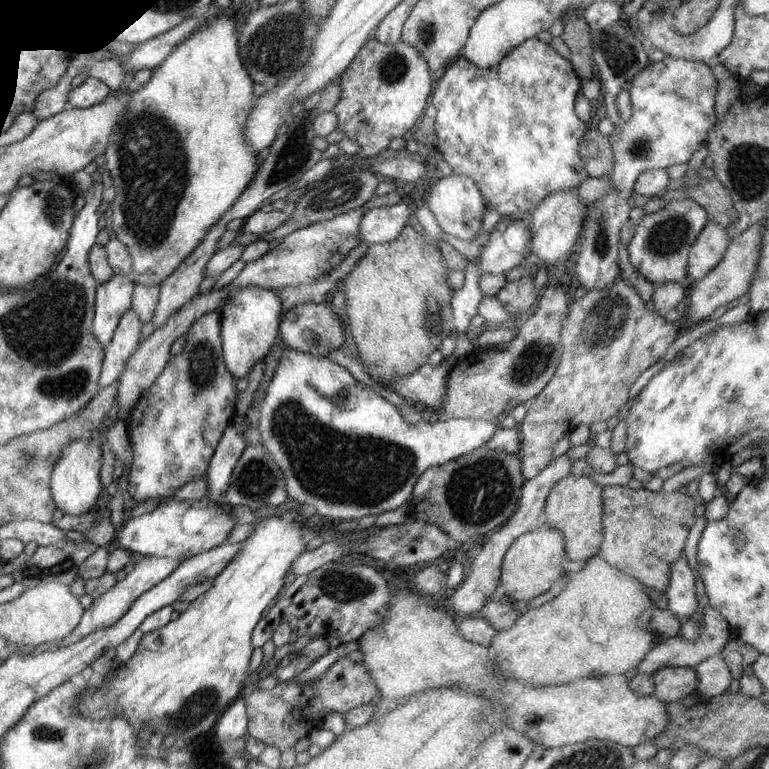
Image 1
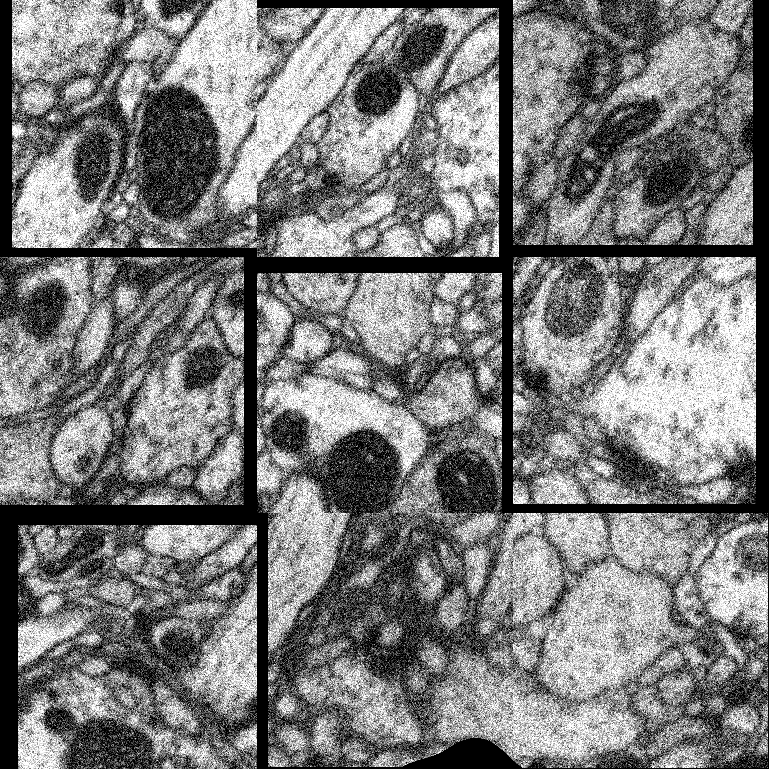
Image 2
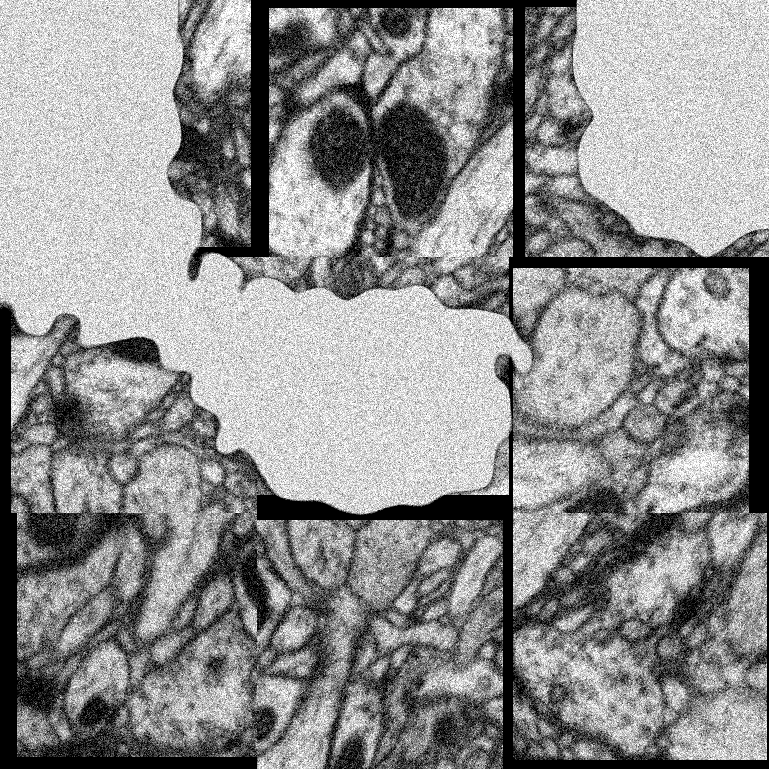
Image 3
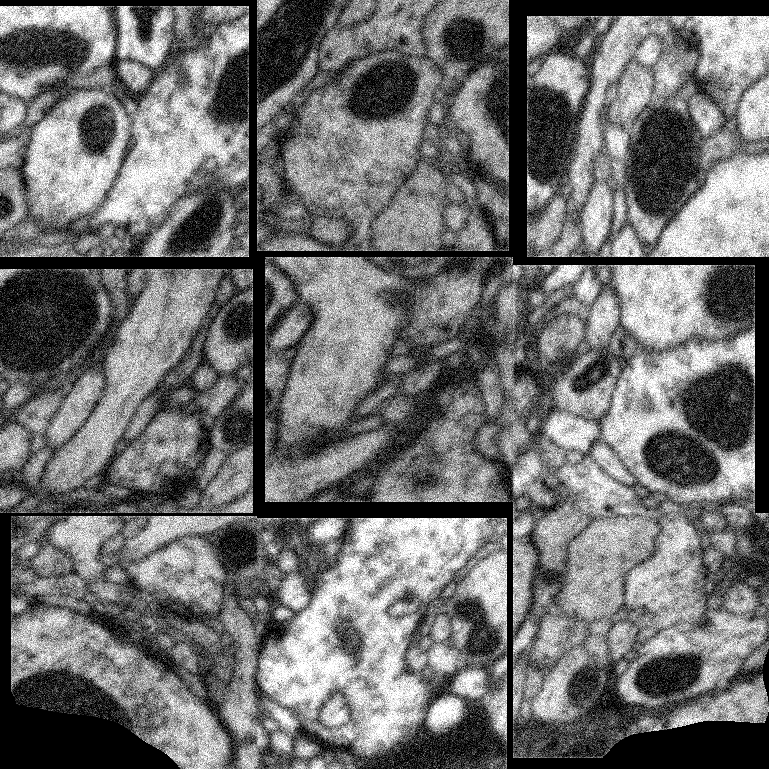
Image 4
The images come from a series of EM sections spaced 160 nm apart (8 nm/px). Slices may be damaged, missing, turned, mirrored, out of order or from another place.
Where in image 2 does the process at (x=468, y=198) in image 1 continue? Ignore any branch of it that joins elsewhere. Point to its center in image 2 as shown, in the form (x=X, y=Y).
(x=438, y=226)

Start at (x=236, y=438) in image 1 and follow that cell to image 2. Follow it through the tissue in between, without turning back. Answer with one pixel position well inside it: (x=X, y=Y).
(x=226, y=465)

